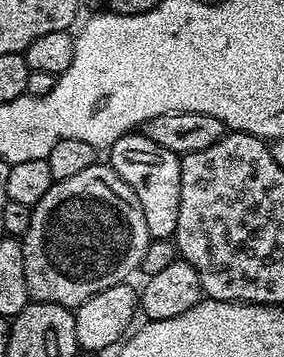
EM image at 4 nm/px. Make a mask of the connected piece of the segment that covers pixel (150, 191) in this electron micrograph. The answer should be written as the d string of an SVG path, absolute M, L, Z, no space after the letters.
M143 133L118 137L118 141L107 148L106 155L108 166L134 189L134 197L138 197L138 205L142 205L142 213L146 216L149 240L171 240L178 229L178 201L182 193L180 156L170 153L170 149L162 149L162 145L150 141Z

